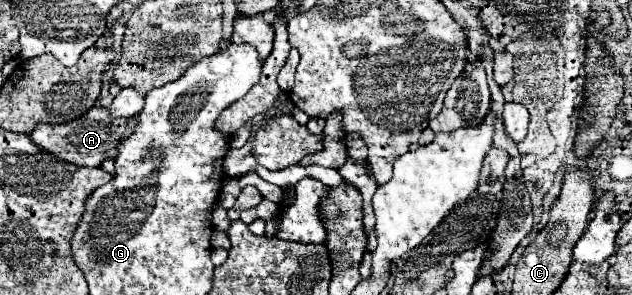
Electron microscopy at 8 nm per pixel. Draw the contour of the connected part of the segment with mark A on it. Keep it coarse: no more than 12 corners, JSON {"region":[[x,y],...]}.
{"region":[[93,107],[79,121],[37,125],[33,143],[61,161],[97,167],[117,157],[135,117]]}

